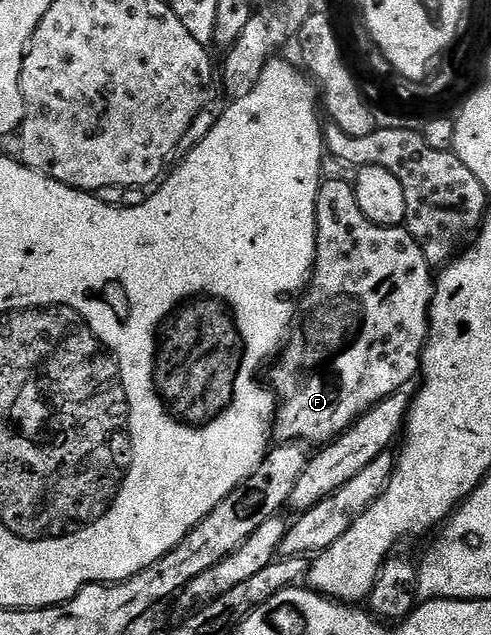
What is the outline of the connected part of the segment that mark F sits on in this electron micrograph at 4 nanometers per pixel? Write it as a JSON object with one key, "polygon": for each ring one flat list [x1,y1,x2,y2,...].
{"polygon":[[349,179,321,181,316,222,318,249,314,255,314,270,301,297,300,311,288,343,281,349,277,361,278,401,272,436,283,444,301,442,306,446,325,446,345,434,369,408,375,408,381,400,419,375,422,349,430,334,430,300,436,280,424,258,424,250,420,250,416,238,412,238,405,227,385,228,368,222,356,203,354,185]]}

